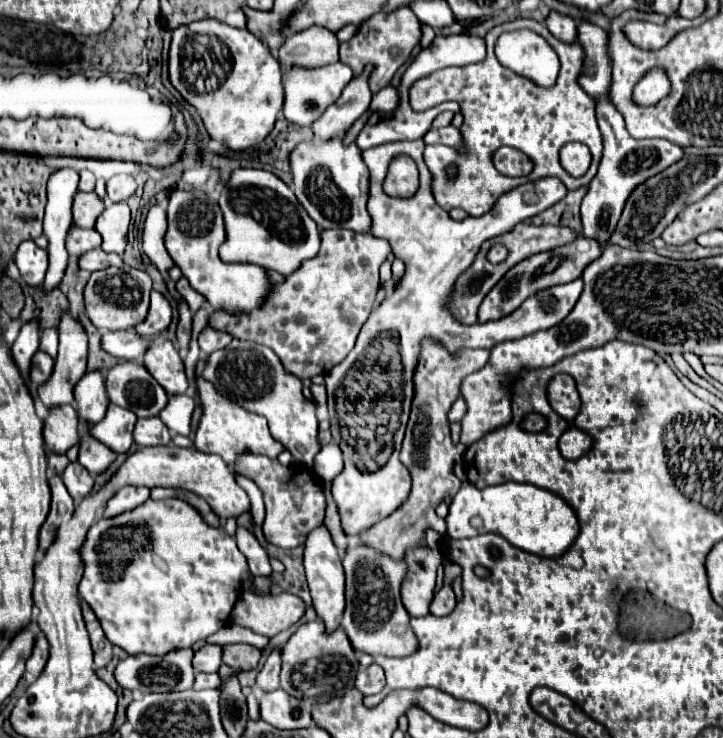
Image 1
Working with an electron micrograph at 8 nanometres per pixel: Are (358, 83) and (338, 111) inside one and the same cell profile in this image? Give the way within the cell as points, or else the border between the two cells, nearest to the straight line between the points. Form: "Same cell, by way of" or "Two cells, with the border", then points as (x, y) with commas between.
Same cell, by way of (356, 103)

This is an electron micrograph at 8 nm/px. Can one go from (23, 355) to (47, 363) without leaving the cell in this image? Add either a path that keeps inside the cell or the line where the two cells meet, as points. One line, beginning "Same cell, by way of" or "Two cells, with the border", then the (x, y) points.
Two cells, with the border (30, 383), (29, 374), (32, 366), (32, 359), (39, 350)

